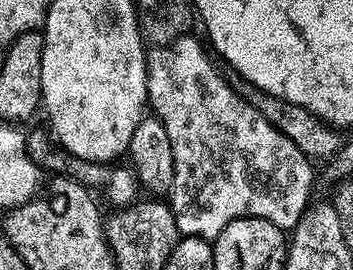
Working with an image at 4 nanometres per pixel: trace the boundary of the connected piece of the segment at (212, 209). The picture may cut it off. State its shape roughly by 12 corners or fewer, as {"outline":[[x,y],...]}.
{"outline":[[194,36],[146,55],[179,235],[293,231],[316,170]]}

